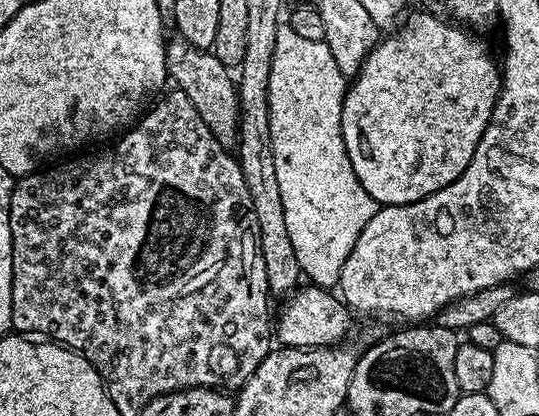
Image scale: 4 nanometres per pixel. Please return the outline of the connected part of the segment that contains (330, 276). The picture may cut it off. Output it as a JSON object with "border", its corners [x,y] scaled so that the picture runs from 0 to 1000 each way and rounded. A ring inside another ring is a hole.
{"border":[[[536,58],[518,60],[512,120],[505,135],[505,183],[497,183],[512,435],[519,442],[519,481],[527,481],[527,538],[534,538],[534,567],[542,567],[549,625],[557,625],[562,661],[581,685],[599,692],[625,690],[638,625],[646,625],[646,606],[653,606],[668,558],[675,558],[675,538],[683,538],[683,529],[690,529],[690,519],[698,519],[705,502],[701,486],[690,481],[683,462],[675,462],[675,442],[668,442],[653,404],[653,385],[646,385],[646,356],[638,346],[635,315],[635,262],[644,214],[646,188],[625,163],[622,137],[605,101],[558,89]]]}

